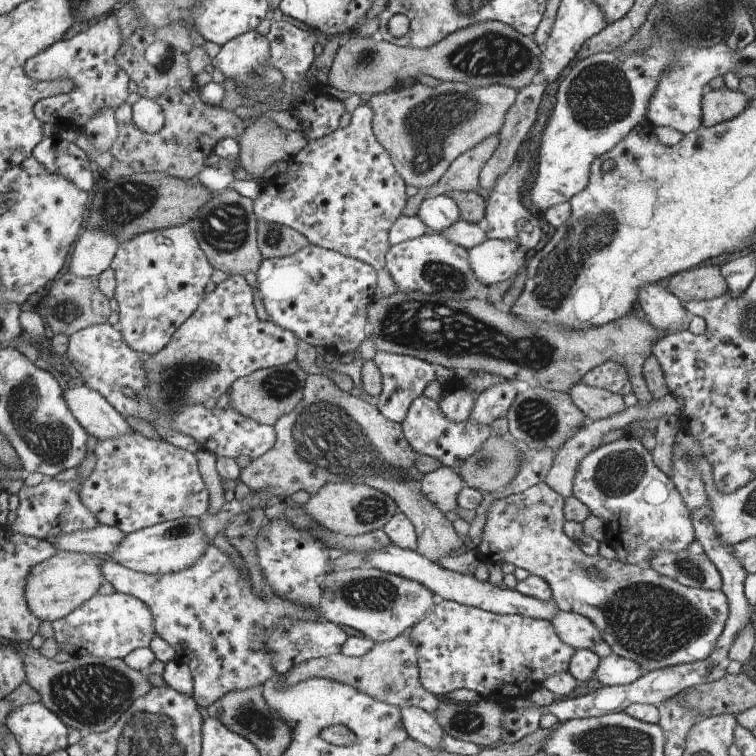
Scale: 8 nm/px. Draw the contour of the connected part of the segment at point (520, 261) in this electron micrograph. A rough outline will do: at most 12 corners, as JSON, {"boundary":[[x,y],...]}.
{"boundary":[[488,239],[468,249],[476,278],[489,286],[526,265],[516,240]]}

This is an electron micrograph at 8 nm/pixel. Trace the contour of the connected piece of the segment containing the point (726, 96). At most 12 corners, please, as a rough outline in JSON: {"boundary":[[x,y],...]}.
{"boundary":[[705,89],[702,125],[713,127],[744,112],[740,90]]}

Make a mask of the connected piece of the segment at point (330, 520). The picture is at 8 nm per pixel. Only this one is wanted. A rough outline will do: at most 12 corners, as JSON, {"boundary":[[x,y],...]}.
{"boundary":[[328,482],[300,507],[333,533],[383,529],[399,512],[374,487]]}

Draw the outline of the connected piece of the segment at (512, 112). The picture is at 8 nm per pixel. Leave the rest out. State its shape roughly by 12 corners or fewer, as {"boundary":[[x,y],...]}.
{"boundary":[[546,82],[519,89],[479,186],[491,191],[536,121]]}

